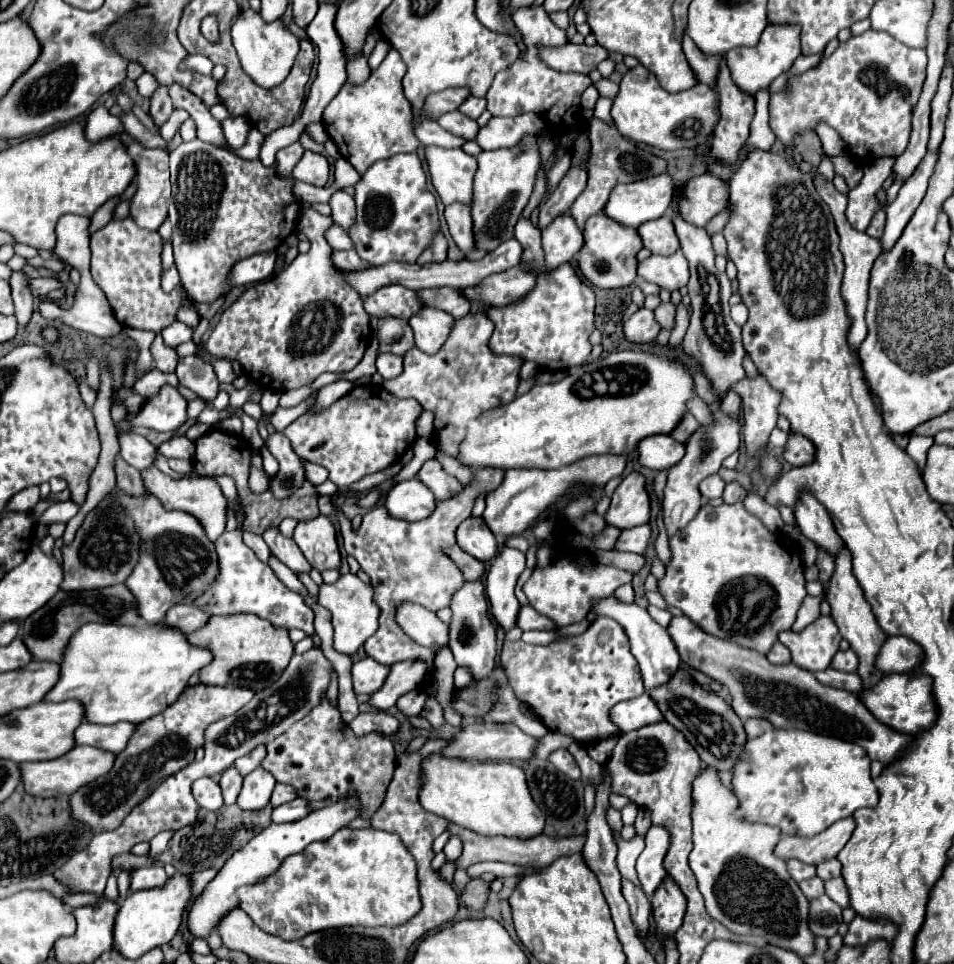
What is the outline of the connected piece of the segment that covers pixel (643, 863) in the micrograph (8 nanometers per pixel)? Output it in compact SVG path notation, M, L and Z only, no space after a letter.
M651 826L645 834L645 850L637 858L637 872L643 886L643 892L653 894L653 890L663 882L667 876L663 868L663 858L669 850L671 834L665 830L665 826Z

